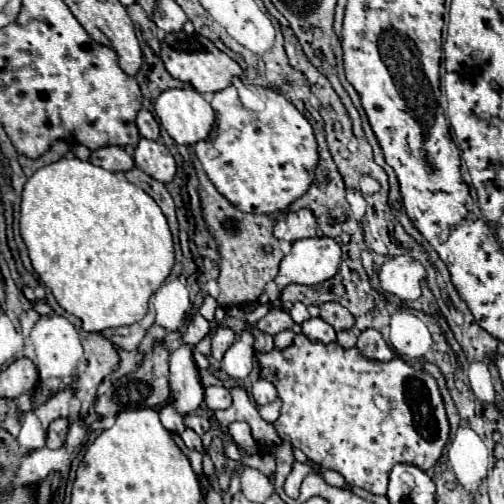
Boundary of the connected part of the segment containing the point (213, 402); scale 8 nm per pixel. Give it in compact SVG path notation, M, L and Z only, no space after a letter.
M208 387L204 391L204 403L210 409L228 409L232 405L232 397L226 387Z

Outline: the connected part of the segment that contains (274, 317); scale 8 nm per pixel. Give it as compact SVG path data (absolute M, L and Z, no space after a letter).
M270 309L258 323L256 327L264 333L270 333L270 335L276 335L278 331L282 329L290 329L294 325L292 317L286 313L286 311L280 311L280 309Z

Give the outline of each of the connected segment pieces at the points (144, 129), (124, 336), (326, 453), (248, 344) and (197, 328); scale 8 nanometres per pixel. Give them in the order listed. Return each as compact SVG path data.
M140 109L136 115L136 127L142 137L156 141L160 137L160 125L156 123L154 115L148 109Z
M150 303L150 309L142 321L136 321L132 325L124 325L124 327L116 327L116 329L106 329L102 333L120 349L136 349L152 323L154 323L154 313L152 313L152 303Z
M298 333L292 341L290 347L286 349L278 349L274 347L272 351L266 351L266 353L256 353L256 361L260 365L260 379L266 379L270 381L276 391L278 391L278 397L282 399L282 409L280 409L280 417L272 423L276 425L276 433L280 433L280 437L284 437L284 441L288 441L290 445L294 445L296 449L300 449L310 461L318 463L320 467L326 467L326 469L332 469L336 473L340 473L346 483L350 485L358 485L374 495L386 495L386 487L388 487L388 475L392 471L394 465L398 463L410 463L410 465L416 465L424 471L428 471L436 461L438 457L442 455L442 449L444 445L448 443L448 419L446 419L446 411L444 411L444 403L442 403L442 397L440 397L440 391L438 391L438 385L436 385L436 379L412 365L408 365L406 361L402 361L400 357L394 357L392 361L386 361L386 363L380 363L380 361L372 361L368 357L364 357L356 347L352 349L344 349L340 347L338 343L332 343L332 345L320 345L320 341L308 341L308 337L304 337L304 333Z
M250 331L242 333L240 343L234 343L222 359L222 369L232 377L232 379L246 379L252 365L254 365L254 347L252 347L254 339L250 335Z
M196 313L194 317L192 317L192 321L190 321L190 325L186 327L186 333L184 333L184 337L182 337L182 343L186 343L186 345L196 345L200 339L204 339L204 335L210 331L210 325L208 325L208 321L200 315L200 313Z

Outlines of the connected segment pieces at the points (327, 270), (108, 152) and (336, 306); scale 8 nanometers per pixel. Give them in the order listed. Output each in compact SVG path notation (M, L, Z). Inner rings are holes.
M312 237L292 243L290 253L280 263L278 289L290 283L316 285L338 273L340 245L330 237Z
M108 145L108 147L100 147L100 149L92 151L90 161L98 167L112 171L112 173L130 171L134 167L134 159L118 145Z
M330 301L330 303L324 303L320 305L320 317L334 327L334 331L344 331L344 329L350 329L354 327L354 317L352 313L342 307L340 303L336 301Z

